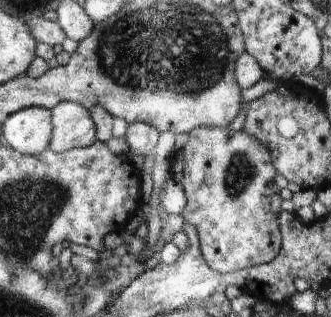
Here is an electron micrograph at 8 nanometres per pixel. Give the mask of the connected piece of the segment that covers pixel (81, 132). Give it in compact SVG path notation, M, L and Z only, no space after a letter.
M62 101L50 110L52 139L50 149L64 153L74 148L85 148L97 140L97 129L89 111L74 101Z

